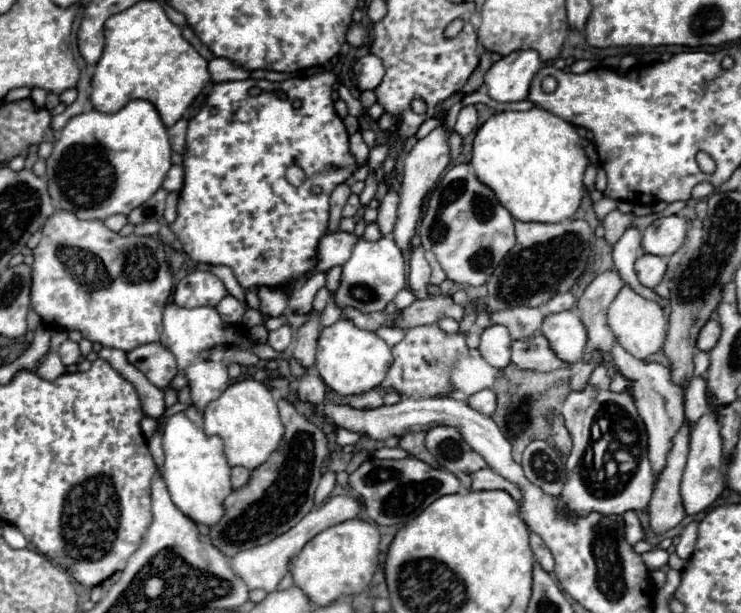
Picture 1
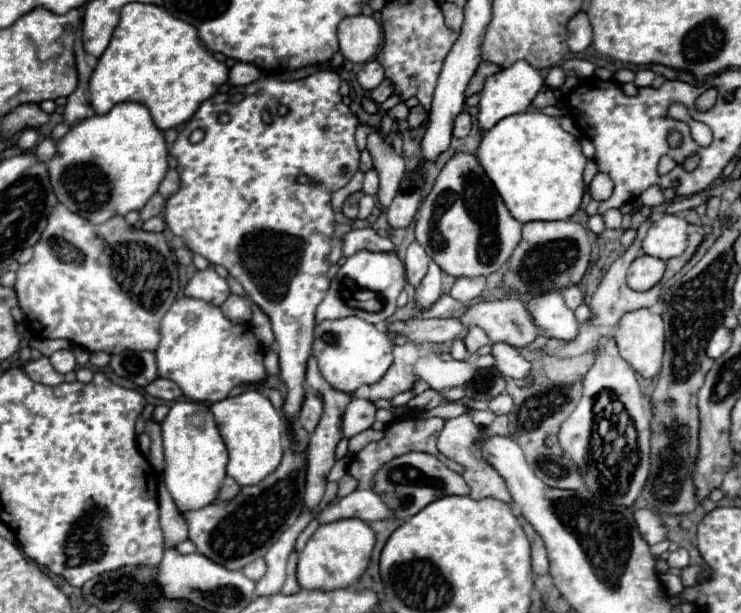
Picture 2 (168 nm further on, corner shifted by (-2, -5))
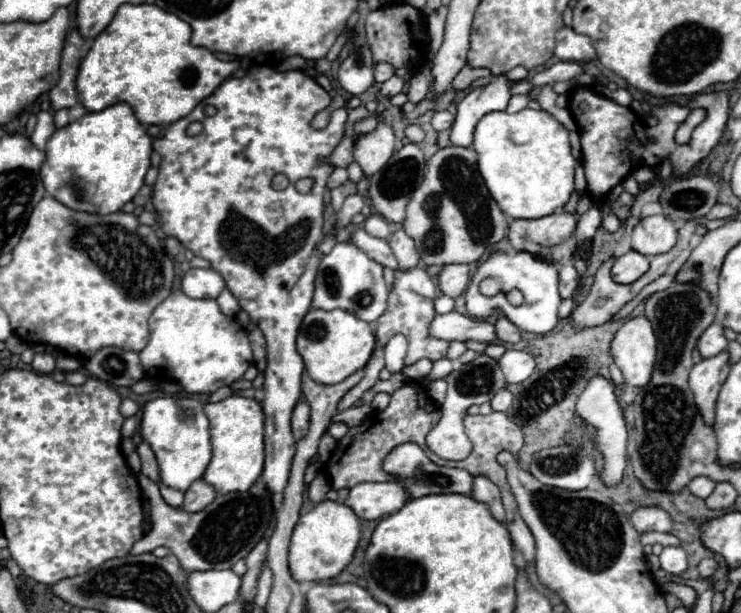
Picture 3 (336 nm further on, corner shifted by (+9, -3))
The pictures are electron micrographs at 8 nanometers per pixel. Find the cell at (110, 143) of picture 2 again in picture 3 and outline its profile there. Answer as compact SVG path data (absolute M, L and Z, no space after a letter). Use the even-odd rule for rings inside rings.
M116 103L98 113L86 113L74 123L68 123L62 129L56 129L46 145L46 161L42 165L40 177L46 193L56 197L62 205L68 205L76 211L86 213L116 213L128 201L134 199L138 189L144 185L144 175L150 169L152 137L146 133L144 125L136 121L130 105Z

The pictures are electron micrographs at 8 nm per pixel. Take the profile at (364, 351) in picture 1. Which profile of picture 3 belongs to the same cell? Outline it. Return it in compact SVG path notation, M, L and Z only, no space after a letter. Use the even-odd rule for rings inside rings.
M310 309L302 321L296 343L298 343L298 353L304 357L306 371L310 373L310 377L322 385L336 385L346 377L350 377L352 373L366 367L376 347L376 335L368 323L356 319L348 311Z

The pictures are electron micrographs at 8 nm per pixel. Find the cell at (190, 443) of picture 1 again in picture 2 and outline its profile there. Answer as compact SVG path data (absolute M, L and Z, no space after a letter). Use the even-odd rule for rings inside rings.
M177 401L169 409L161 423L163 449L165 449L165 485L175 505L181 511L193 511L215 501L221 481L225 479L227 449L217 431L217 423L207 403L199 401Z

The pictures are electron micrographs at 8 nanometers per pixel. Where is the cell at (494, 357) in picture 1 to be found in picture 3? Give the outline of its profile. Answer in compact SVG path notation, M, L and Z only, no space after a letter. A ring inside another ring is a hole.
M510 349L498 359L498 365L500 365L508 383L520 383L520 381L526 381L532 375L534 357L524 353L524 351Z

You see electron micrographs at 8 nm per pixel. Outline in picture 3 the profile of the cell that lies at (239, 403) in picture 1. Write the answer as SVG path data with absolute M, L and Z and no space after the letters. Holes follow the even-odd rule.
M230 395L218 403L206 403L204 413L210 419L210 435L212 435L212 461L204 473L204 481L210 483L220 495L232 491L246 491L264 471L264 411L256 399Z

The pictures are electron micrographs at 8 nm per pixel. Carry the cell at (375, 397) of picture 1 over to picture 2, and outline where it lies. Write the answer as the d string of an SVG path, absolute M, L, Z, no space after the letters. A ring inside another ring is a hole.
M353 397L345 415L343 415L343 435L349 439L365 429L369 429L375 421L375 405L367 399Z

